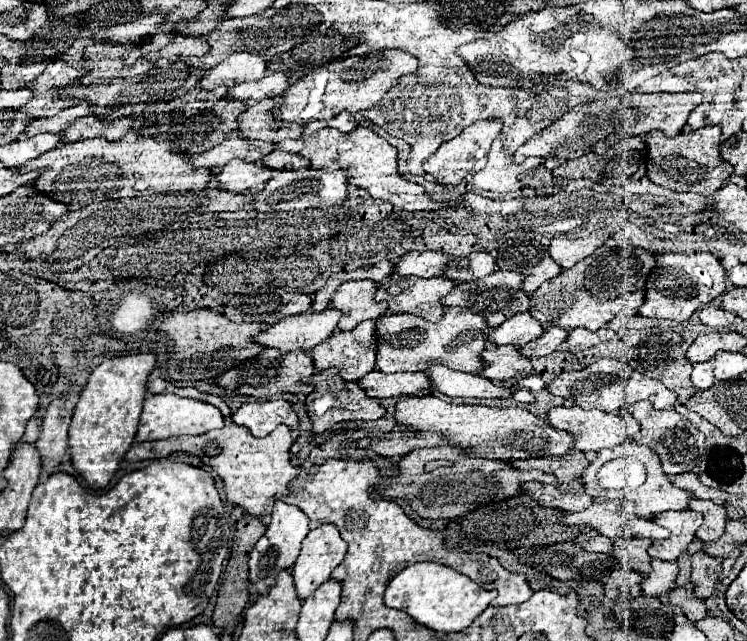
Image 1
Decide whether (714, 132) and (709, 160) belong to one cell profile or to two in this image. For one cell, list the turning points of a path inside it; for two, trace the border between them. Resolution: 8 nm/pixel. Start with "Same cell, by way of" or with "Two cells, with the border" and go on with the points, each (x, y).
Same cell, by way of (707, 146)

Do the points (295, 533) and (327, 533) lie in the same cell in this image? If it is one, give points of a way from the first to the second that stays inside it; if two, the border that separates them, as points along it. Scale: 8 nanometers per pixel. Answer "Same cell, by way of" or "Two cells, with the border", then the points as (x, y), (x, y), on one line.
Two cells, with the border (291, 569), (300, 555), (304, 538), (306, 538), (312, 528)

